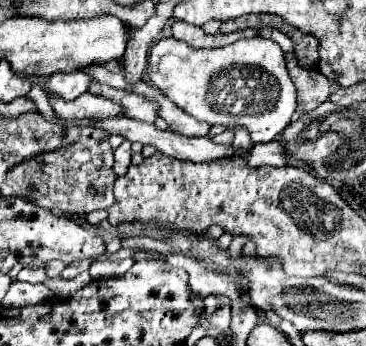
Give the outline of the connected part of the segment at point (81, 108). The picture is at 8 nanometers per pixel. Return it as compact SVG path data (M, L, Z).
M84 92L84 96L78 96L72 102L66 102L60 96L48 96L50 106L54 108L54 112L58 116L64 116L64 120L72 120L72 118L108 118L108 116L118 116L122 114L120 104L102 98L102 96L94 96L90 92Z

